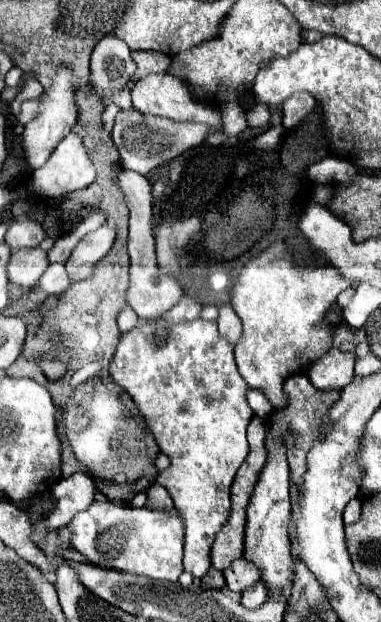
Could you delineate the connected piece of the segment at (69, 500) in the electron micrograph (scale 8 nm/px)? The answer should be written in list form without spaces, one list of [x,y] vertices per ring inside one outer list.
[[[76,472],[68,478],[62,478],[52,488],[54,508],[48,512],[48,528],[56,530],[66,526],[76,512],[88,508],[94,502],[96,482],[86,472]]]

